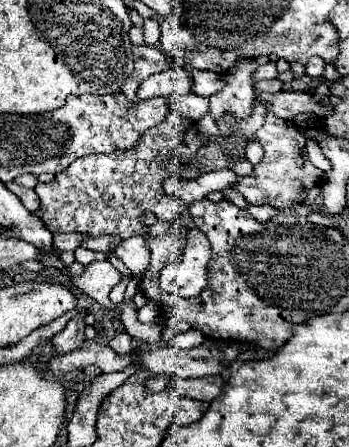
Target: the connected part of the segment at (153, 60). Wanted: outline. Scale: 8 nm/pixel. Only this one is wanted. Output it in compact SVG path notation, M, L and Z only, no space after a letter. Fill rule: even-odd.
M144 44L144 46L134 46L134 70L132 70L132 74L128 76L128 80L124 82L124 94L126 94L126 98L130 98L132 102L140 102L138 98L136 98L136 90L138 90L138 86L148 78L148 76L152 76L152 74L156 74L156 72L162 72L162 70L166 70L166 68L170 68L172 66L172 62L170 62L170 58L166 56L166 54L162 54L158 48L154 48L154 46L148 46L148 44Z

